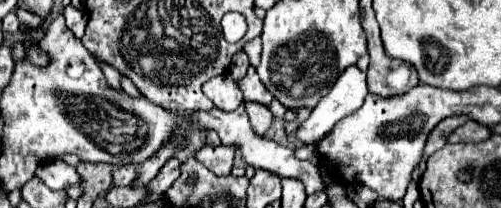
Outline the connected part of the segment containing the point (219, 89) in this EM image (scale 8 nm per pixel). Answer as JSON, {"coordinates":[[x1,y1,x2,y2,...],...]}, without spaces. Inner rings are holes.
{"coordinates":[[230,75,214,77,214,79,206,81,206,85,202,89,204,89,206,97,210,97,214,101,214,105,222,111,234,111,242,103,242,91,238,89,238,83]]}

